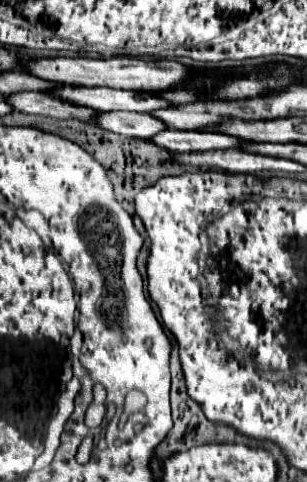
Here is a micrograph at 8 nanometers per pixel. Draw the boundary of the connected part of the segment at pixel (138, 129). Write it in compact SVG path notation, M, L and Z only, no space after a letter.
M100 113L94 121L98 127L128 135L128 137L142 137L142 139L152 139L160 131L166 131L168 125L160 123L160 119L152 119L152 115L146 113Z

